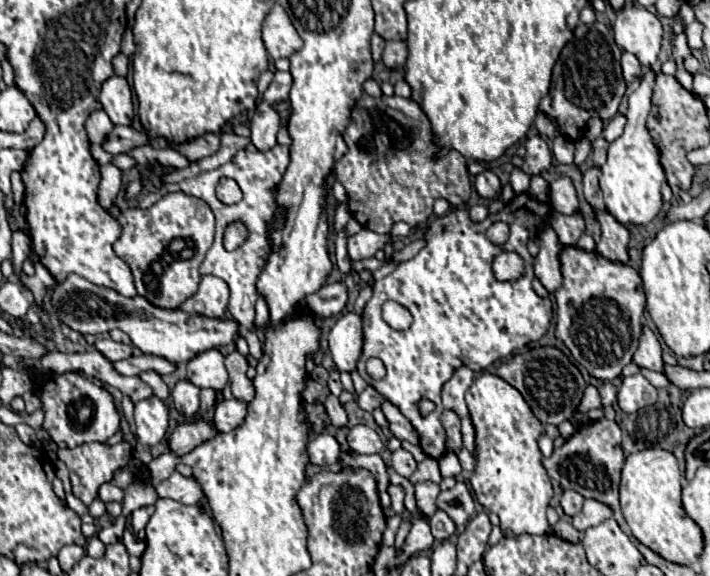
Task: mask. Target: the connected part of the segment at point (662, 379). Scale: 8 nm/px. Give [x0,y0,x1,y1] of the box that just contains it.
[640,368,670,388]

